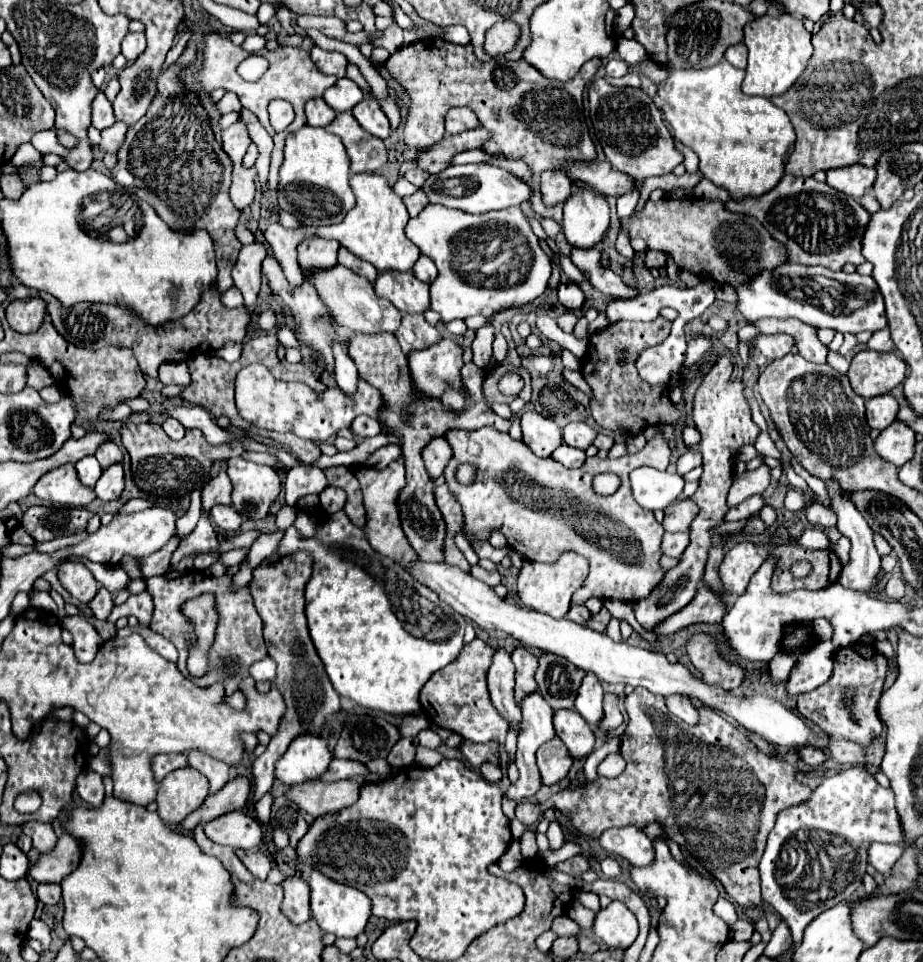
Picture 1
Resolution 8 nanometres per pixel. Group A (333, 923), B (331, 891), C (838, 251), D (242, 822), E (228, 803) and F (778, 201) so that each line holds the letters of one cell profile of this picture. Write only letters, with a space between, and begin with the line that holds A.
A B
C F
D
E

